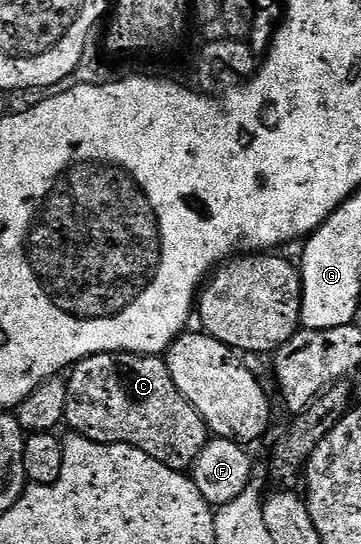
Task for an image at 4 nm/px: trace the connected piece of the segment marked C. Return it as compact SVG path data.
M105 352L104 354L89 356L69 369L66 385L68 386L68 402L66 403L65 423L70 424L69 431L71 433L86 436L97 444L127 444L133 448L139 448L144 450L144 454L156 458L156 462L168 466L173 472L185 473L187 470L193 469L196 458L204 450L208 439L208 429L204 418L200 418L200 414L191 406L188 398L184 398L184 394L180 394L180 390L176 390L176 382L172 382L172 374L161 355L141 356L135 352Z

